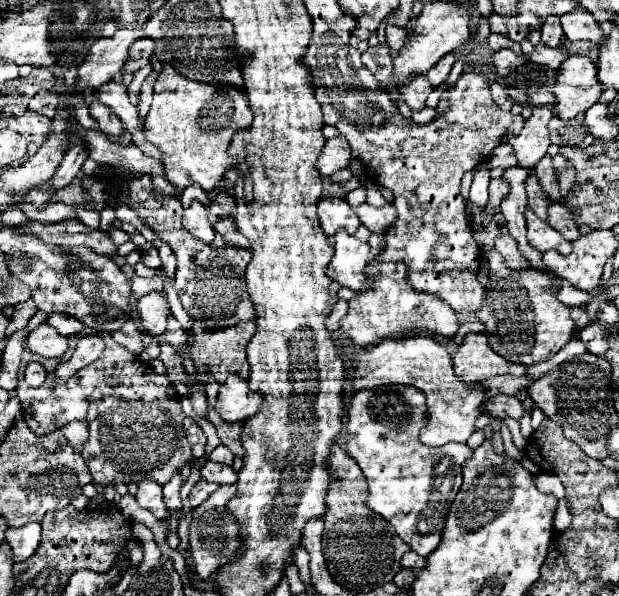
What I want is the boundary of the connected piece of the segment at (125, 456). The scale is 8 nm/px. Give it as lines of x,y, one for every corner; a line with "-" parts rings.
103,333
103,339
103,355
91,365
79,369
67,383
57,383
53,377
53,371
59,365
57,359
43,359
25,349
21,367
39,361
49,373
39,389
27,387
19,381
17,395
21,399
23,419
37,435
43,435
67,421
85,419
89,401
95,401
99,405
99,415
95,421
89,421
91,437
83,451
93,481
101,487
115,487
119,481
139,483
143,479
157,479
165,485
175,471
181,471
181,467
191,461
191,447
183,431
185,413
181,411
179,397
175,397
173,383
167,377
153,373
153,369
137,355
111,341
109,333

